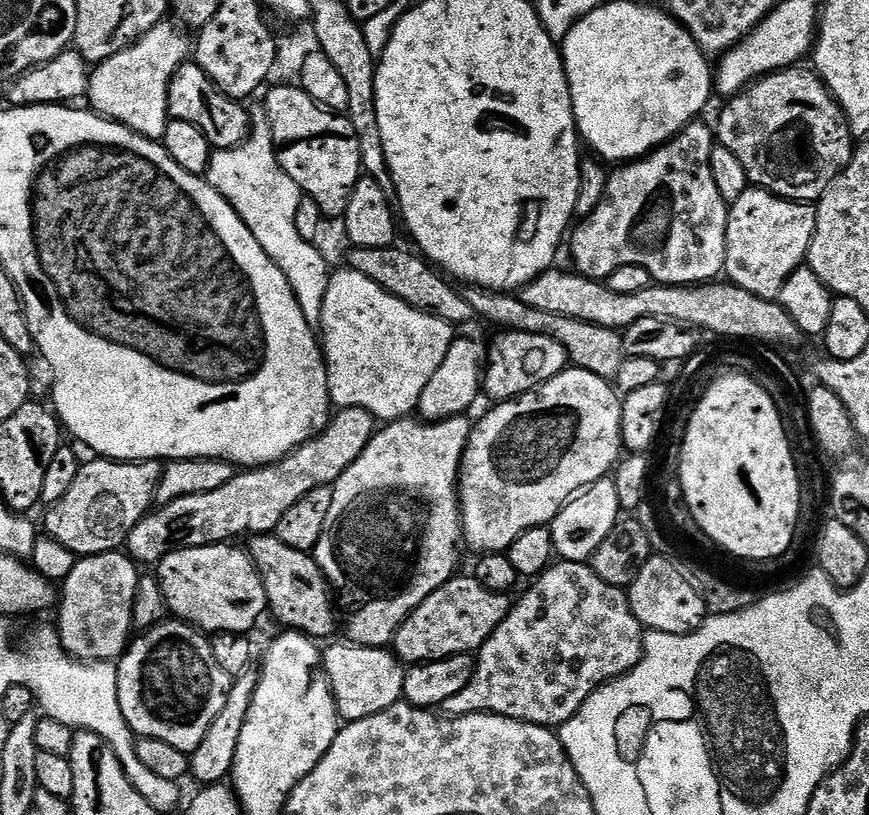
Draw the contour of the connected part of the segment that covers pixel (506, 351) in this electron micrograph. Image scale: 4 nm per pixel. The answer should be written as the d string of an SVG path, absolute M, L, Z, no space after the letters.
M501 331L486 348L486 363L482 369L482 392L492 402L515 400L516 397L533 392L540 384L554 378L569 367L568 352L558 341L542 334Z

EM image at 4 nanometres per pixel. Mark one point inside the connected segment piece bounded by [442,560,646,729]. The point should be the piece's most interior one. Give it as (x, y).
(571, 632)

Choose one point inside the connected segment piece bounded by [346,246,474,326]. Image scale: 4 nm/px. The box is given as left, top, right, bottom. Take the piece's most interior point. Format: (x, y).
(412, 278)

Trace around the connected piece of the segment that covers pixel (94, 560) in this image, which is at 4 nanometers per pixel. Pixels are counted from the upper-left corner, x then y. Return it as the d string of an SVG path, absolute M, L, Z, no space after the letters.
M120 550L77 559L74 570L61 583L60 616L56 622L60 641L69 656L112 662L124 654L133 631L134 594L140 577L139 565Z

